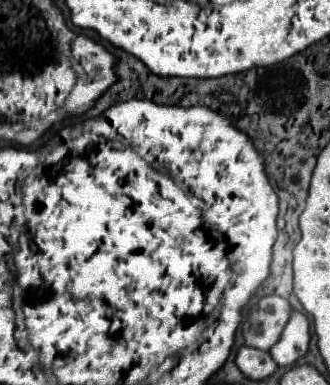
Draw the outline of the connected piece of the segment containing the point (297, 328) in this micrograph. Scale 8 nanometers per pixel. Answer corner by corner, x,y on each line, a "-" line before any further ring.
295,311
291,315
291,323
287,323
283,329
279,345
275,345
275,349
271,349
269,353
279,367
289,367
309,351
309,341
309,321
303,313

